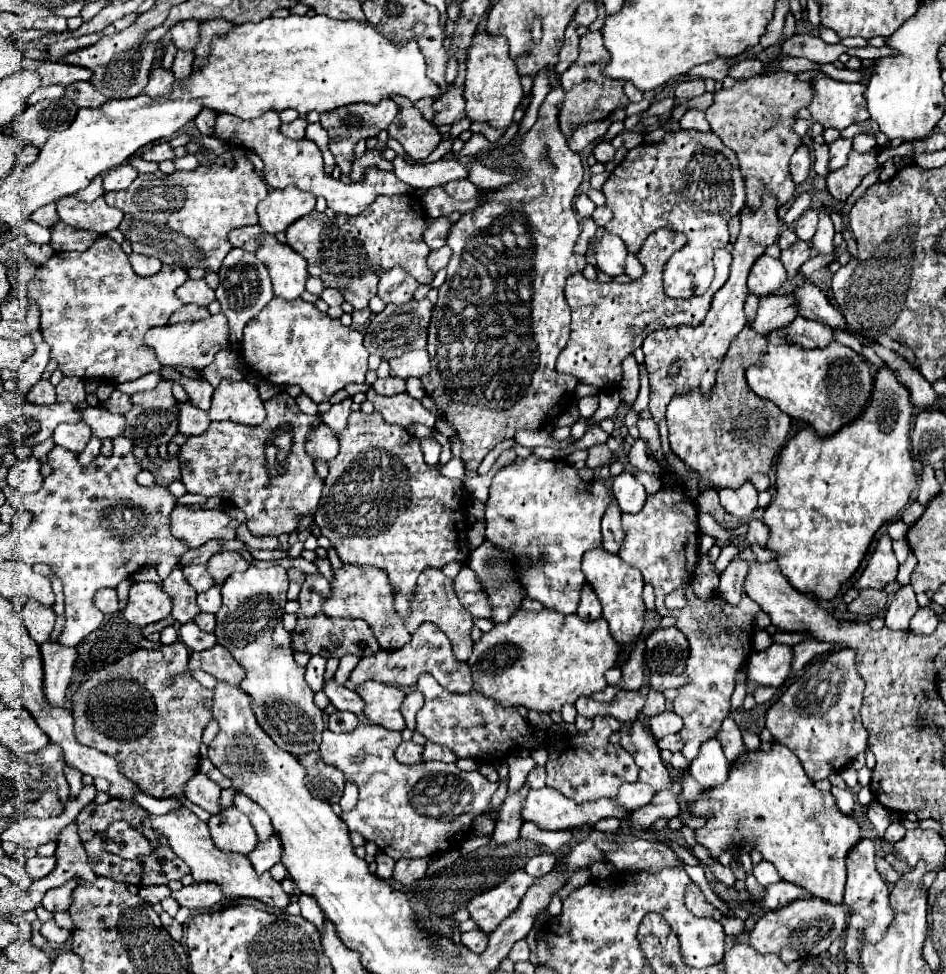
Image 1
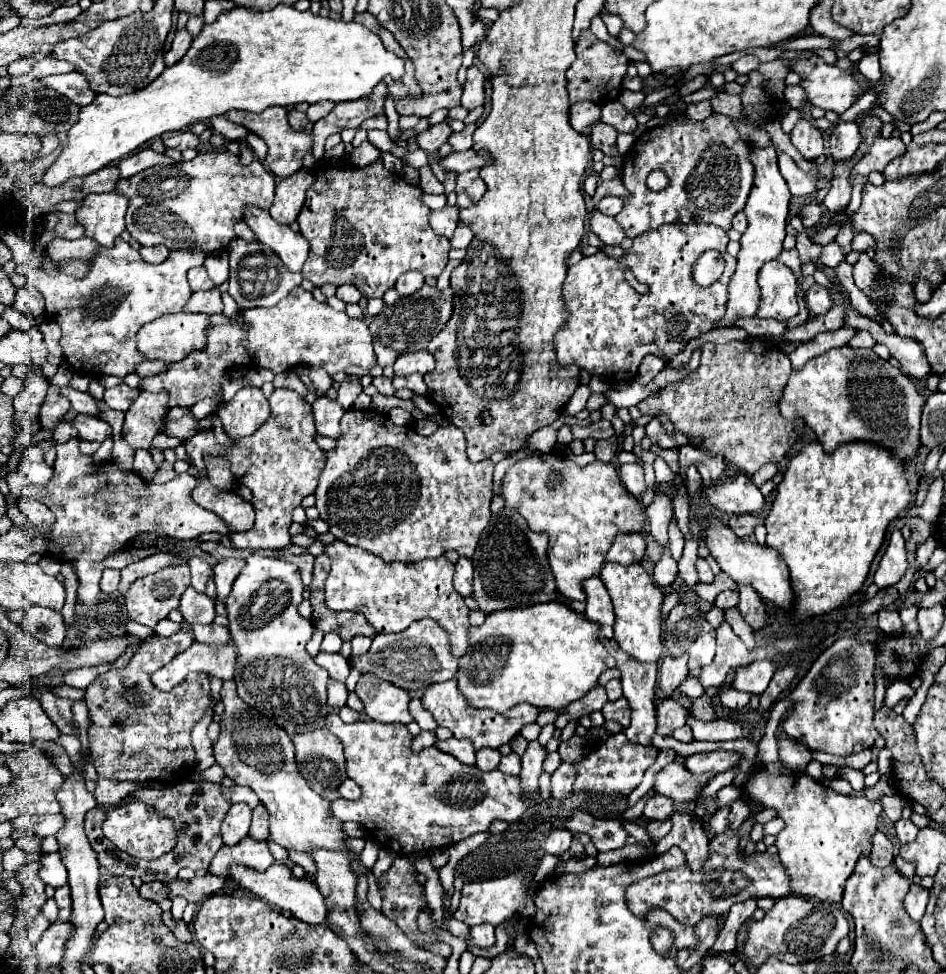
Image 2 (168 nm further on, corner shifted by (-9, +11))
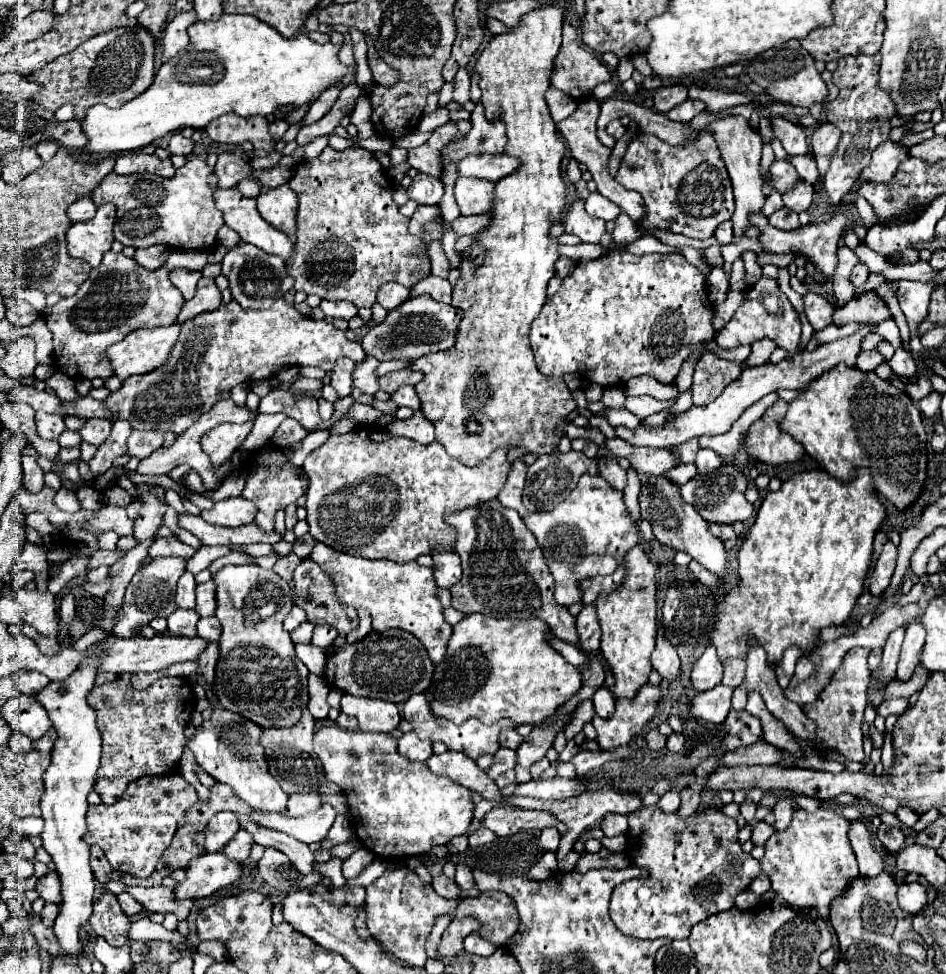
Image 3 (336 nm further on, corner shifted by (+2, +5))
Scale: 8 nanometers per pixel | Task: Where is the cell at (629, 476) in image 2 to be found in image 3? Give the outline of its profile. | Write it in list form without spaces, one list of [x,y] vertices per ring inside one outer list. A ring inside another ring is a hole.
[[[600,460],[600,476],[614,488],[614,490],[624,490],[626,488],[626,470],[620,468],[614,460]]]

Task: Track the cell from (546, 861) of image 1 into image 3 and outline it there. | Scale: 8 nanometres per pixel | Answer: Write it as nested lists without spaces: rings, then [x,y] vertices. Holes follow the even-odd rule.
[[[544,828],[542,834],[540,834],[540,846],[544,850],[550,850],[550,852],[556,852],[558,850],[558,842],[560,842],[560,834],[556,828]]]

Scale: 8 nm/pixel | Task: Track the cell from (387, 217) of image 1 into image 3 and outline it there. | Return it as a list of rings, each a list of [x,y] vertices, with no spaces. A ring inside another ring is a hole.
[[[326,146],[314,160],[298,164],[288,184],[298,194],[298,240],[294,254],[286,262],[286,270],[294,278],[296,290],[304,290],[306,294],[316,294],[326,300],[348,300],[358,308],[372,308],[376,302],[376,292],[384,282],[400,282],[412,288],[430,274],[430,258],[412,254],[414,250],[422,250],[424,242],[408,232],[410,218],[400,214],[398,204],[392,200],[392,184],[372,152],[360,146],[350,146],[336,152]]]

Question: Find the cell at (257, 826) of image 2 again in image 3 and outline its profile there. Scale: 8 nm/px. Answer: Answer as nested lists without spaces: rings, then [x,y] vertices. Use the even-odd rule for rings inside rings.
[[[240,828],[240,830],[236,832],[236,836],[228,842],[228,846],[224,846],[222,852],[226,852],[232,860],[246,862],[246,860],[250,858],[250,850],[252,850],[252,846],[254,846],[252,836],[250,836],[244,828]]]

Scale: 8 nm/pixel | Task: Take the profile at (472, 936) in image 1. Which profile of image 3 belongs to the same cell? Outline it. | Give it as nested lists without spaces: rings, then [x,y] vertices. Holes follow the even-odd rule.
[[[472,932],[470,936],[464,938],[464,950],[468,954],[478,954],[478,956],[490,956],[496,946],[492,946],[490,942],[486,942],[478,932]]]

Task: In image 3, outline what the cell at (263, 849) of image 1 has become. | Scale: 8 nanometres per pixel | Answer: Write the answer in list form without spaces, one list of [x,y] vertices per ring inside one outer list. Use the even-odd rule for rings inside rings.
[[[224,852],[204,854],[200,860],[192,862],[186,880],[176,884],[174,890],[178,898],[204,898],[236,882],[242,872],[244,866],[228,858]]]

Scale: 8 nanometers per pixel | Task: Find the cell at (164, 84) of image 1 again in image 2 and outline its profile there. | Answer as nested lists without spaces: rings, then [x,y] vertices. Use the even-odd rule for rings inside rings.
[[[185,28],[177,30],[177,34],[173,38],[173,44],[171,44],[171,50],[165,54],[165,64],[173,66],[175,62],[179,62],[185,56],[185,52],[189,50],[191,42],[193,42],[193,38],[191,38],[191,34]]]

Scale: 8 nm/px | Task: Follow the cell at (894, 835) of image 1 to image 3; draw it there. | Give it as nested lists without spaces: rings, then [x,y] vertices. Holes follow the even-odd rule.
[[[880,824],[878,832],[876,832],[878,840],[884,844],[884,848],[892,854],[900,852],[904,842],[906,842],[906,836],[904,836],[904,830],[900,828],[892,828],[892,826],[886,826],[886,824]]]

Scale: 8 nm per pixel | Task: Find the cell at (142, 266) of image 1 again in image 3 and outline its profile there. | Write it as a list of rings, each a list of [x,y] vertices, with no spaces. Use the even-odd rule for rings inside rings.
[[[152,246],[152,248],[144,248],[144,250],[136,250],[134,260],[146,270],[156,270],[166,262],[170,252],[172,250],[168,246]]]

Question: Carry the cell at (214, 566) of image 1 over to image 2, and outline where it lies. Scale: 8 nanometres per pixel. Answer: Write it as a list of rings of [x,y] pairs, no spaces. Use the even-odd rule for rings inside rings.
[[[225,558],[225,560],[219,560],[219,564],[213,568],[215,570],[215,590],[217,590],[217,604],[225,602],[229,592],[231,592],[231,586],[235,582],[235,578],[239,576],[243,568],[243,560],[241,558]]]

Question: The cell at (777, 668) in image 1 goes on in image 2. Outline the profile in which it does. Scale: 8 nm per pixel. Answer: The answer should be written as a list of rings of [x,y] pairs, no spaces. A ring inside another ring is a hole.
[[[757,660],[749,666],[735,668],[731,688],[751,692],[751,694],[761,694],[769,686],[769,680],[773,678],[773,674],[775,674],[773,660]]]

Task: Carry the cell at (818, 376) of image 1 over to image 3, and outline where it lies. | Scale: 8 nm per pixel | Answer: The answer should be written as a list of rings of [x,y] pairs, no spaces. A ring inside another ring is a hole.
[[[846,364],[834,366],[800,390],[798,398],[788,404],[788,412],[780,422],[780,428],[800,442],[806,454],[810,454],[828,474],[842,482],[852,480],[856,468],[870,468],[876,490],[900,510],[910,506],[920,494],[926,478],[926,430],[922,414],[906,392],[898,390],[888,380],[878,378],[876,372],[862,372]]]

